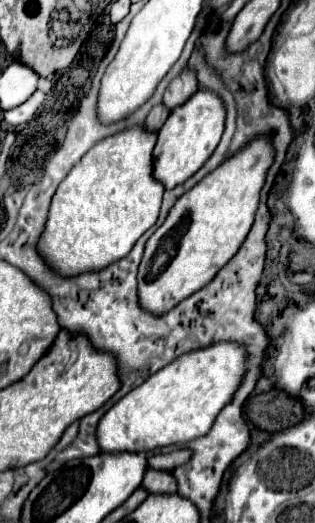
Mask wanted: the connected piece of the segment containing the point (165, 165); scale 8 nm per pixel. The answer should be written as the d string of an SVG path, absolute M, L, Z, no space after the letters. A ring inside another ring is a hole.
M196 91L184 105L174 109L158 131L152 151L152 173L164 185L174 189L192 177L216 149L224 131L224 105L216 93Z

